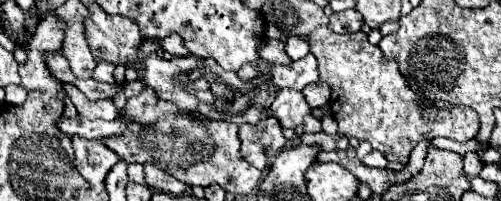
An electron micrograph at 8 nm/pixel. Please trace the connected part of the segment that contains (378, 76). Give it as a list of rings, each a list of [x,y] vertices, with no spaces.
[[[320,26],[308,38],[310,52],[318,60],[320,80],[326,80],[332,86],[332,98],[328,104],[338,122],[338,132],[332,136],[323,132],[303,133],[300,136],[301,144],[320,144],[330,152],[336,148],[338,138],[356,136],[358,140],[370,142],[372,148],[382,152],[388,162],[406,164],[410,152],[420,140],[444,136],[450,140],[468,142],[476,136],[480,126],[472,110],[464,110],[464,106],[448,106],[446,102],[424,102],[416,98],[404,76],[398,72],[396,62],[386,60],[378,46],[368,42],[364,32],[340,36],[328,26]]]

